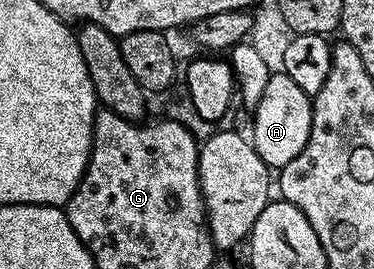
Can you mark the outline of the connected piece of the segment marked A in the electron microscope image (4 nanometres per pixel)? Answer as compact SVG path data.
M273 73L266 81L262 101L254 109L250 142L258 157L269 169L279 169L290 165L306 145L312 128L312 99L302 93L302 88L283 73Z

